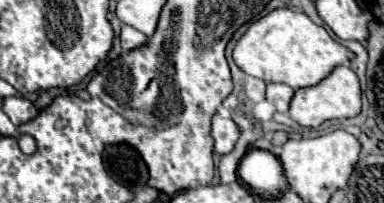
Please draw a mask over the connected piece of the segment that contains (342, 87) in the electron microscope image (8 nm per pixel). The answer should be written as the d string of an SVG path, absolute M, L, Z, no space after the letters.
M348 65L336 67L326 79L322 79L314 87L298 89L292 103L290 103L290 117L304 127L318 127L328 119L348 119L356 117L362 109L362 91L356 73Z

